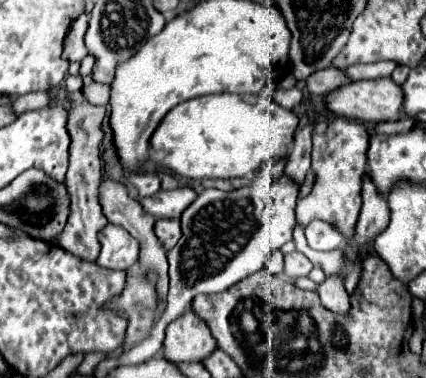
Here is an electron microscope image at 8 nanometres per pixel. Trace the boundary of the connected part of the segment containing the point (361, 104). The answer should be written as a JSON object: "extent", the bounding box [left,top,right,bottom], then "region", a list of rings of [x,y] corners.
{"extent":[326,77,410,123],"region":[[[390,77],[372,79],[372,81],[354,81],[350,85],[336,89],[334,93],[330,93],[326,97],[326,101],[328,101],[328,107],[336,115],[342,115],[342,117],[348,117],[348,119],[362,119],[362,121],[380,123],[380,121],[400,121],[400,119],[410,117],[404,111],[404,91]]]}

